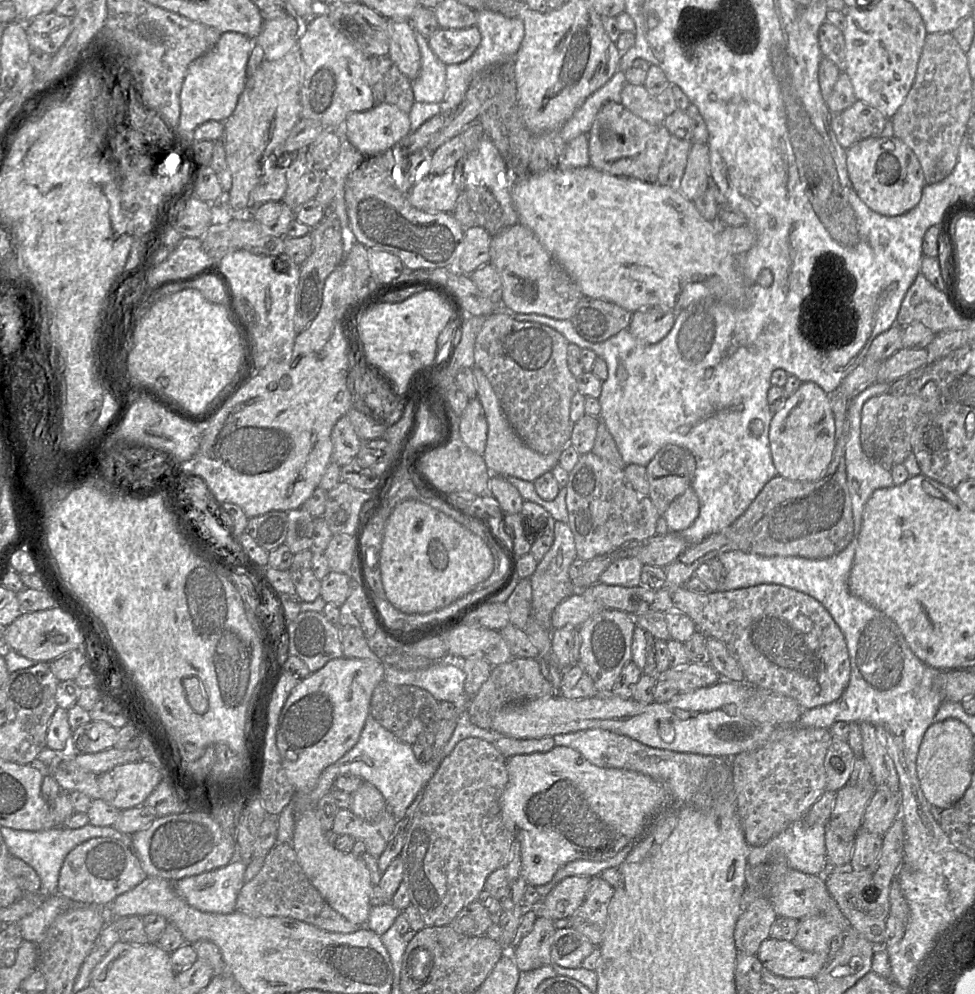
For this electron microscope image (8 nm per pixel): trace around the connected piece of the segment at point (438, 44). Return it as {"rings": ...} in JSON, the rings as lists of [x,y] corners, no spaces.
{"rings":[[[476,26],[461,29],[440,28],[428,37],[429,47],[446,65],[469,59],[480,42],[481,34]]]}

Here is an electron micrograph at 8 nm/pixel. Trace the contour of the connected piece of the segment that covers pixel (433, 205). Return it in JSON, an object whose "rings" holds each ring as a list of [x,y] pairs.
{"rings":[[[462,162],[442,174],[428,175],[408,192],[410,204],[428,213],[452,213],[460,194]]]}

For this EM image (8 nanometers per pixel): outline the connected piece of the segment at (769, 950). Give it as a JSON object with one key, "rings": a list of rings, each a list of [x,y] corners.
{"rings":[[[765,939],[757,952],[763,966],[786,978],[815,978],[830,956],[800,949],[792,941]]]}

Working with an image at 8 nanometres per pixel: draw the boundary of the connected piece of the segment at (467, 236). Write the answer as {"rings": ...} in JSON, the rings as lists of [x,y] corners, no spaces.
{"rings":[[[480,226],[466,228],[455,268],[470,275],[489,263],[491,240],[492,236]]]}

